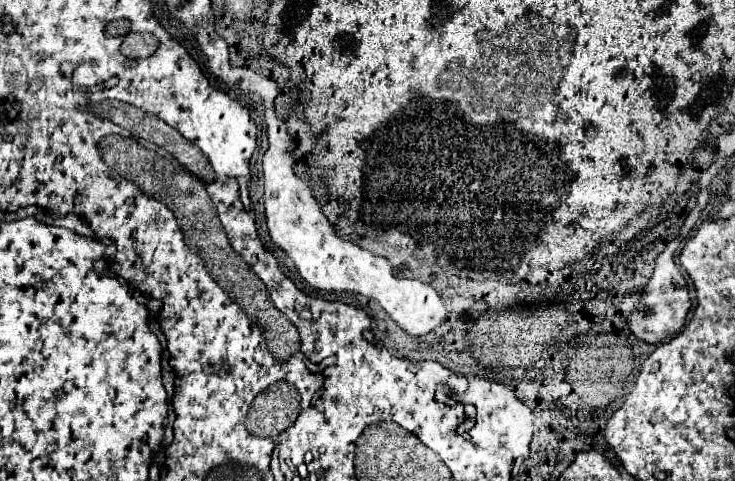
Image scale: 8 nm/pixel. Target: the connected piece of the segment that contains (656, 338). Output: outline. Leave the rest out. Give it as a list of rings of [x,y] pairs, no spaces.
[[[680,234],[669,243],[669,247],[665,247],[665,251],[657,257],[657,263],[655,263],[655,273],[651,277],[651,281],[647,283],[643,295],[641,295],[641,303],[645,305],[645,309],[651,309],[653,313],[651,315],[643,315],[643,313],[637,313],[633,311],[629,315],[629,331],[645,341],[645,343],[661,343],[665,339],[669,339],[671,335],[675,335],[683,325],[685,325],[685,319],[687,319],[687,313],[691,309],[691,299],[689,299],[689,283],[687,279],[683,277],[683,273],[677,269],[675,265],[675,249],[682,247],[686,238],[680,236]]]

